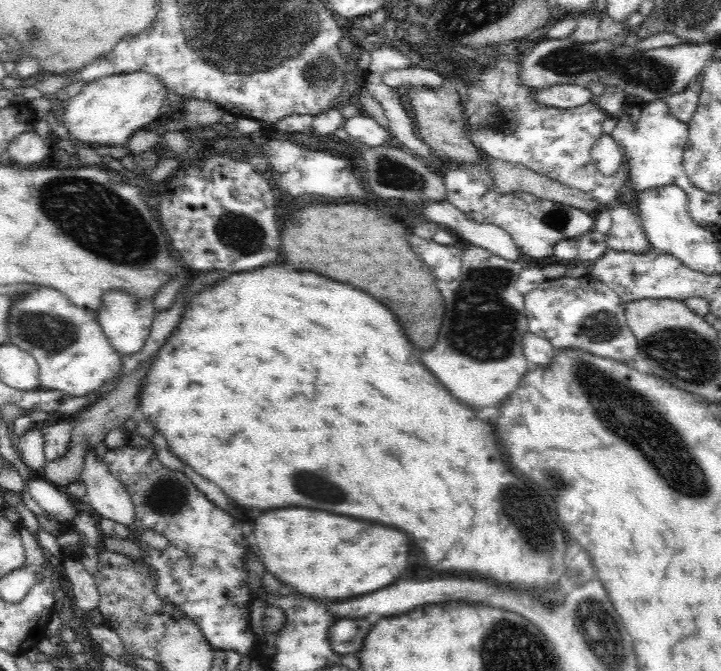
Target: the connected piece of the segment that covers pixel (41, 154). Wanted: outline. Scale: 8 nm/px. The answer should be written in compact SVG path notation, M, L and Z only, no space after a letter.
M34 129L17 134L6 150L8 157L24 166L34 166L42 162L49 154L51 145L48 145Z

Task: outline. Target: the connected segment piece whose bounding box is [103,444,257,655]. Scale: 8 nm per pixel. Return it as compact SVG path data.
M126 444L109 450L103 463L130 495L136 507L136 525L162 534L169 542L164 550L154 550L141 544L145 558L140 561L158 573L158 595L176 603L194 619L213 649L235 650L249 655L257 646L249 619L254 597L246 584L242 559L246 540L242 540L240 524L210 504L184 474L170 472L158 464L154 451L149 447Z

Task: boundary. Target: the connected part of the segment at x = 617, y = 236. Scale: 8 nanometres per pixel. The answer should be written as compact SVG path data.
M616 202L611 209L612 218L608 232L605 234L607 251L624 250L640 254L649 245L639 219L632 206Z

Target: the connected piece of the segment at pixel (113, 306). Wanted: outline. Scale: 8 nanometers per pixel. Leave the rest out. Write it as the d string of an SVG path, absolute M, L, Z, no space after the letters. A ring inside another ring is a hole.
M110 290L102 296L100 304L94 310L95 318L114 350L122 352L122 355L129 355L141 349L144 339L150 334L152 322L159 313L153 298L141 298L122 290Z

